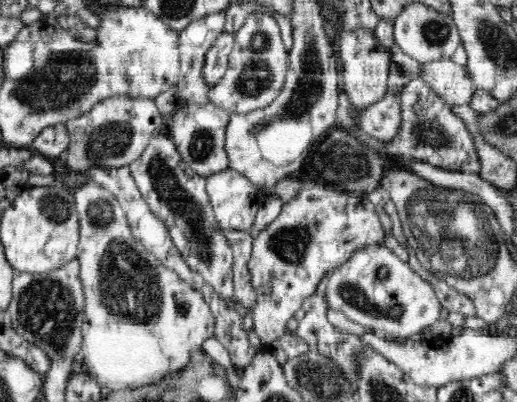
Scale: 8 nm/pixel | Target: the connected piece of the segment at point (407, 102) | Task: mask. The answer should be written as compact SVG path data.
M412 78L402 89L400 99L403 104L403 123L398 136L388 143L390 153L399 155L404 163L410 163L410 160L416 158L449 171L478 175L481 173L479 149L471 131L467 130L467 123L423 79Z

